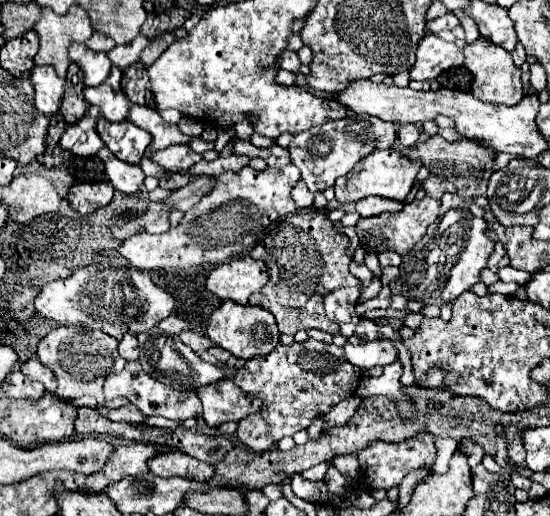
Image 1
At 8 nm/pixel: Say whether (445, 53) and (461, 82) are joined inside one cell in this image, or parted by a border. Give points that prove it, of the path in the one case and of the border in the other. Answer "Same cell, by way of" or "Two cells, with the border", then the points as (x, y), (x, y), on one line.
Two cells, with the border (437, 78), (444, 71), (449, 71), (450, 69), (463, 66)

